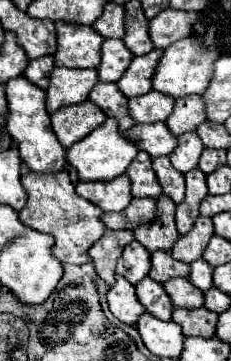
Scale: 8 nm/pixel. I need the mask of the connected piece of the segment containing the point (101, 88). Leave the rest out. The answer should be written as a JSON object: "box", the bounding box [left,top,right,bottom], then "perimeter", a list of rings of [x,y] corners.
{"box":[89,83,135,131],"perimeter":[[[115,83],[95,85],[93,91],[89,93],[89,101],[99,105],[107,117],[115,117],[119,121],[121,131],[127,131],[129,127],[135,125],[135,121],[129,115],[129,109],[127,109],[129,99],[119,91],[119,87]]]}

